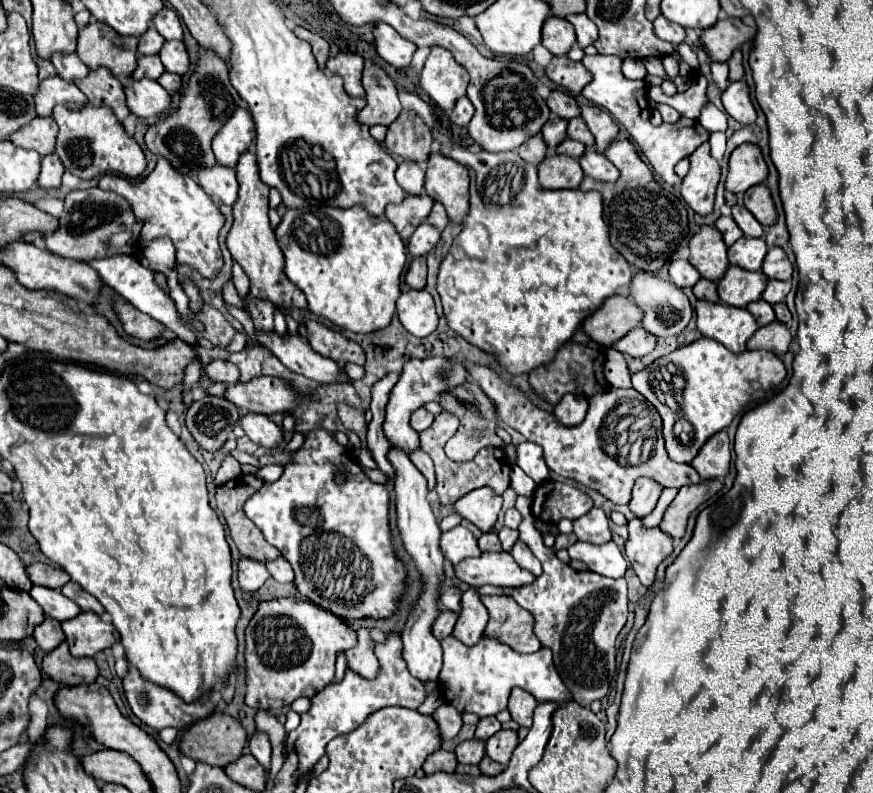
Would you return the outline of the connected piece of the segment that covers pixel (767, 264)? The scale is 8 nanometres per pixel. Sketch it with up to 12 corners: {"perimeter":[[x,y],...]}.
{"perimeter":[[771,248],[763,274],[791,280],[793,264],[781,248]]}

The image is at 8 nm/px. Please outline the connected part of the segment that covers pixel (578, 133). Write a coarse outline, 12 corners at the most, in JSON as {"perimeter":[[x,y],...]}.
{"perimeter":[[573,118],[567,136],[583,142],[587,148],[595,144],[593,134],[581,118]]}

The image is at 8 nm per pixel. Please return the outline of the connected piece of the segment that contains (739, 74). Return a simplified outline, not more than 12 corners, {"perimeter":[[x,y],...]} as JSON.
{"perimeter":[[735,50],[729,58],[729,82],[743,78],[741,52]]}

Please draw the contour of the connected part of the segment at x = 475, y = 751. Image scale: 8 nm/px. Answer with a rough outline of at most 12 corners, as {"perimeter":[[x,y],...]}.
{"perimeter":[[465,740],[455,748],[457,762],[479,764],[483,740]]}

